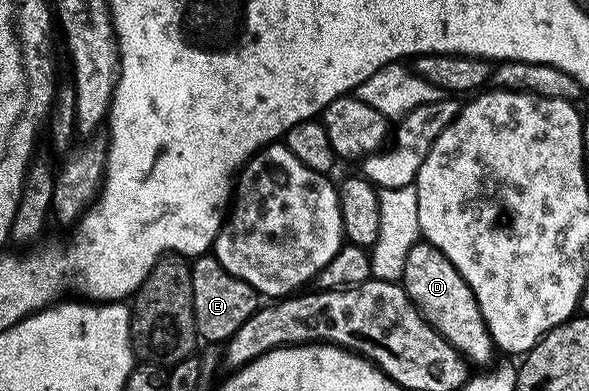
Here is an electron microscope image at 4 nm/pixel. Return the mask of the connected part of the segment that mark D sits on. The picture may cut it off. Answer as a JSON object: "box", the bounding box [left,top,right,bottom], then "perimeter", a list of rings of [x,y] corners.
{"box":[402,242,494,366],"perimeter":[[[427,242],[415,244],[406,255],[402,283],[406,294],[415,302],[417,310],[424,315],[424,320],[430,326],[434,326],[434,330],[438,330],[438,334],[442,334],[442,338],[446,338],[446,342],[450,342],[450,346],[454,346],[454,350],[462,353],[469,365],[486,364],[482,366],[488,366],[493,363],[492,352],[494,353],[494,345],[490,334],[486,330],[482,310],[478,310],[478,302],[474,298],[470,286],[466,286],[462,274],[458,274],[458,270],[454,270],[454,266],[448,261],[446,254],[442,254]]]}

